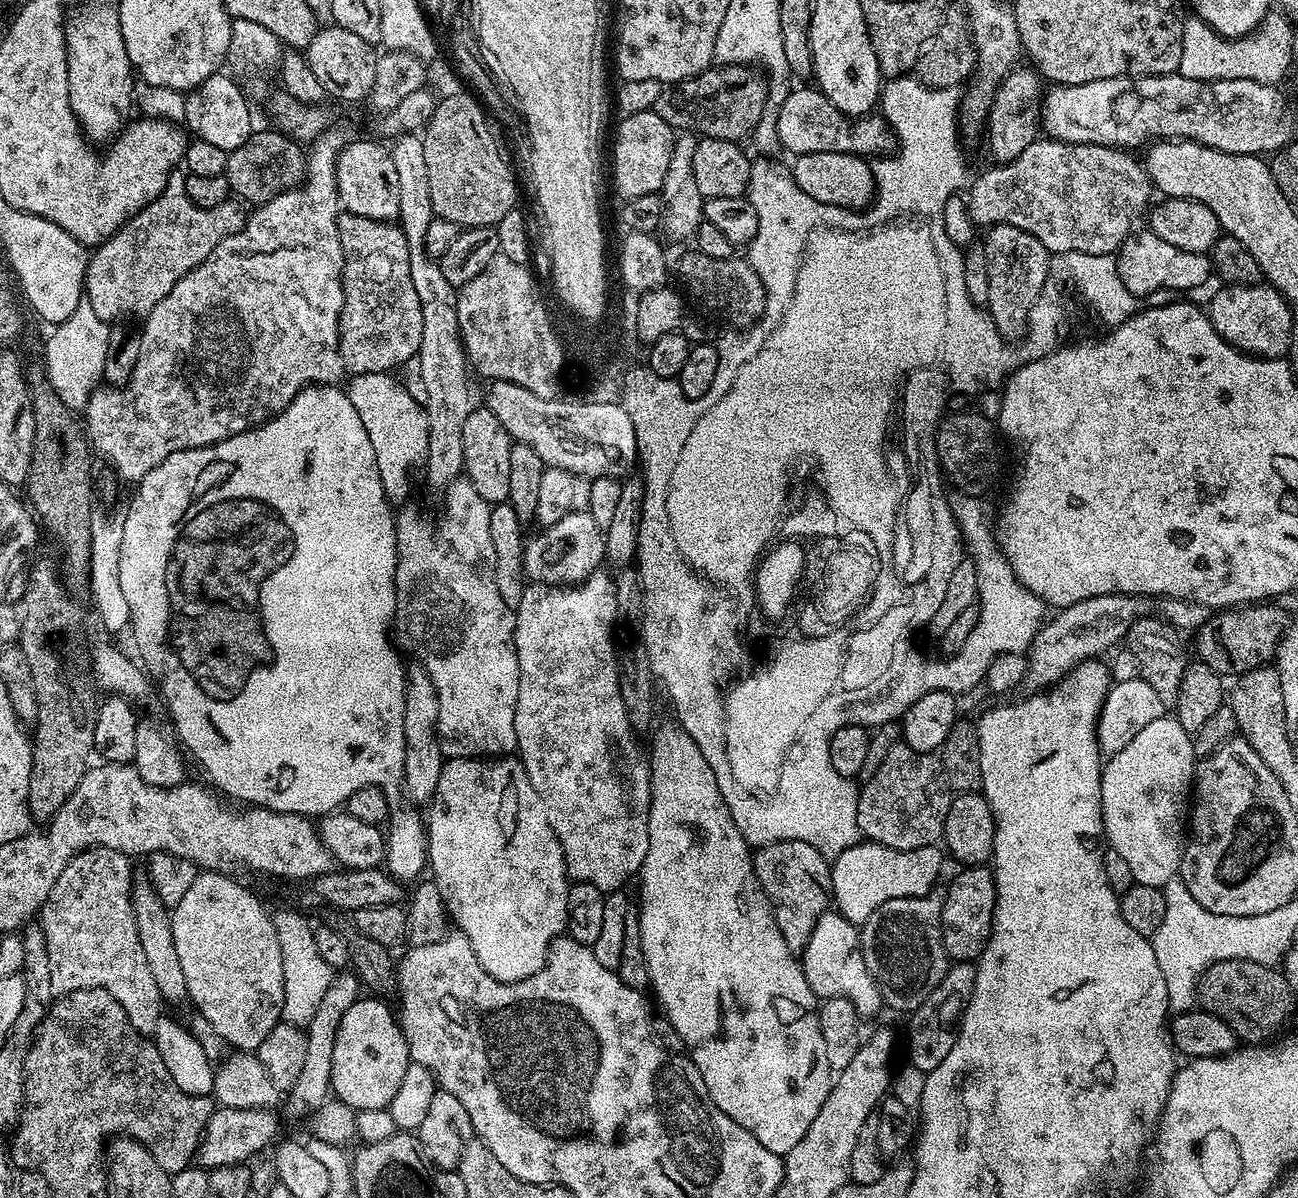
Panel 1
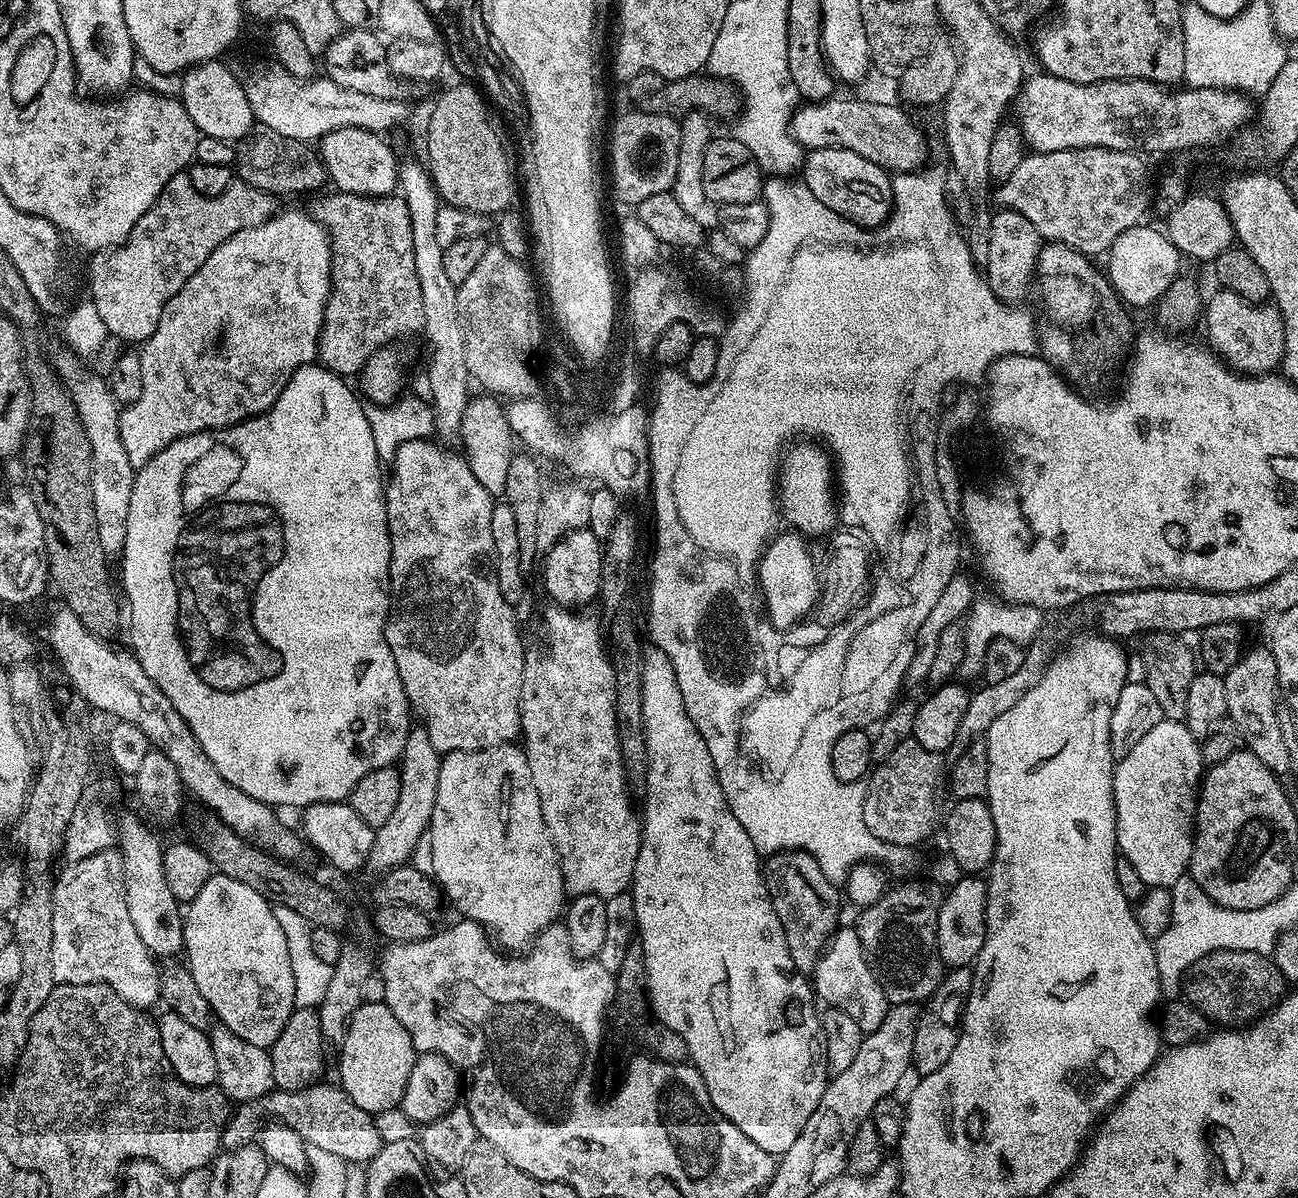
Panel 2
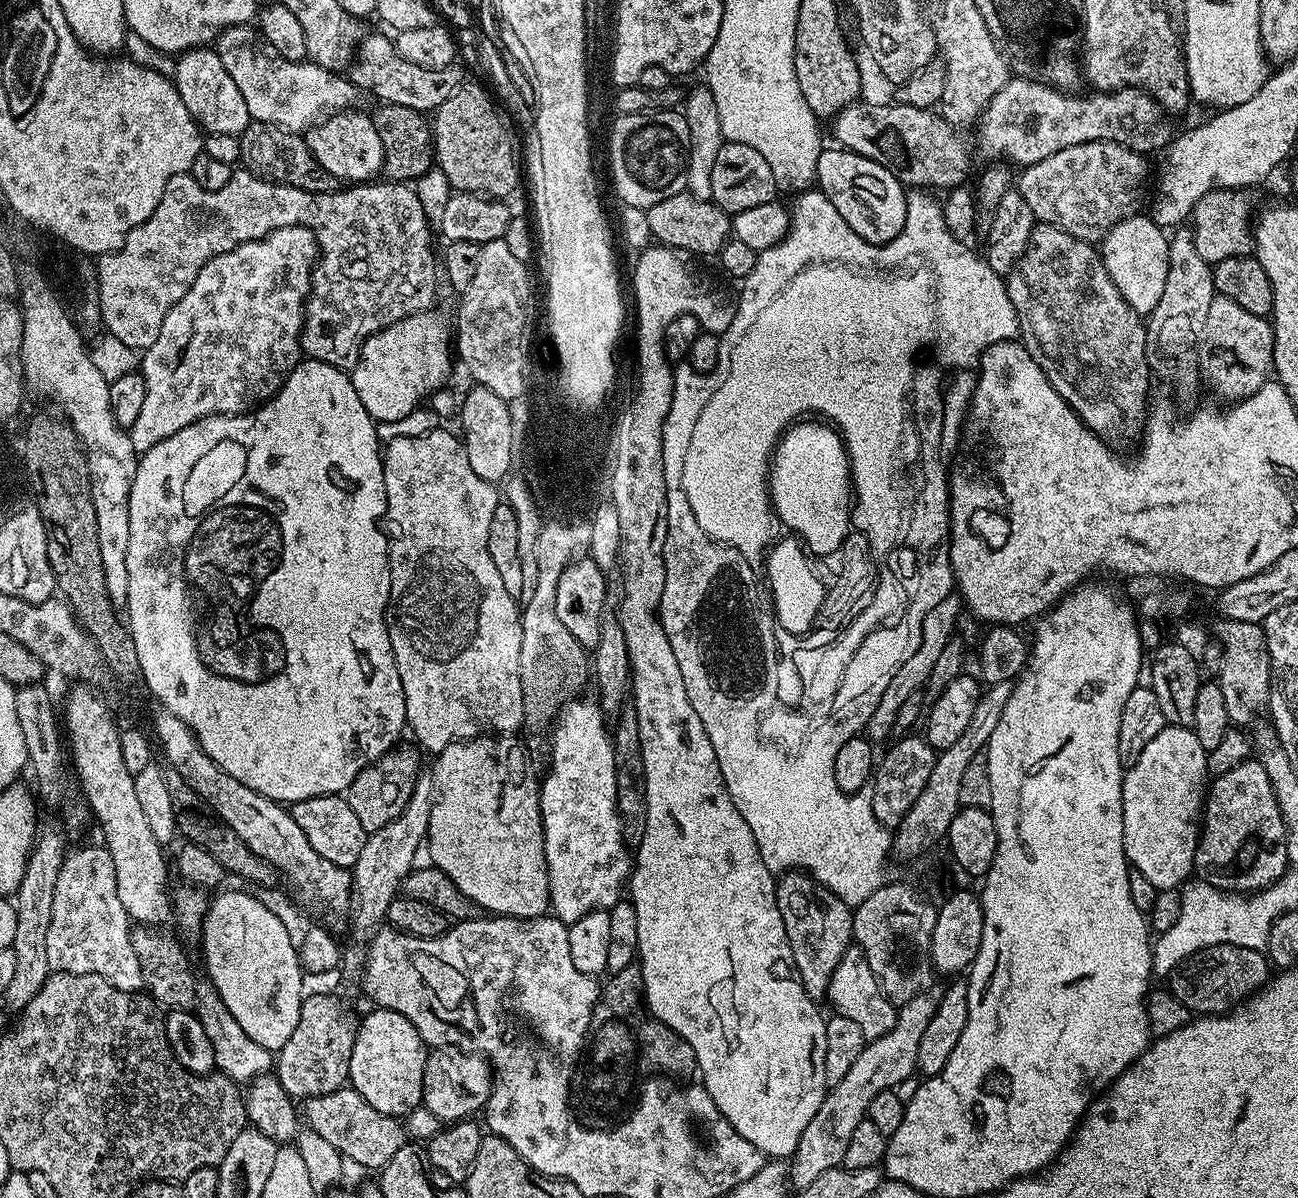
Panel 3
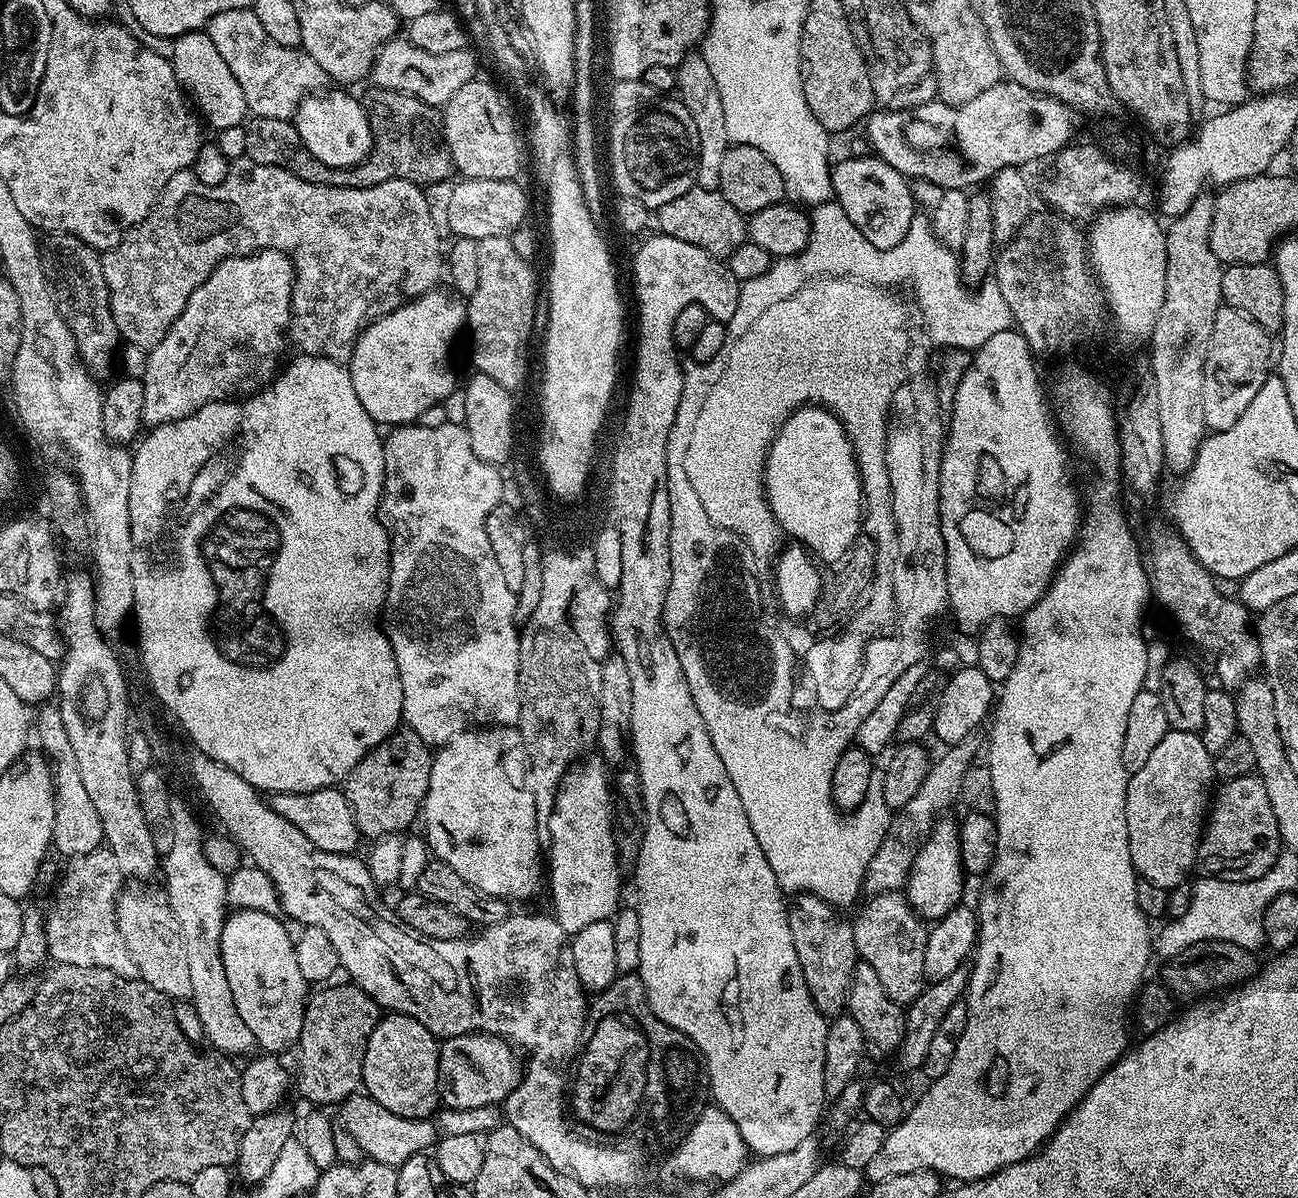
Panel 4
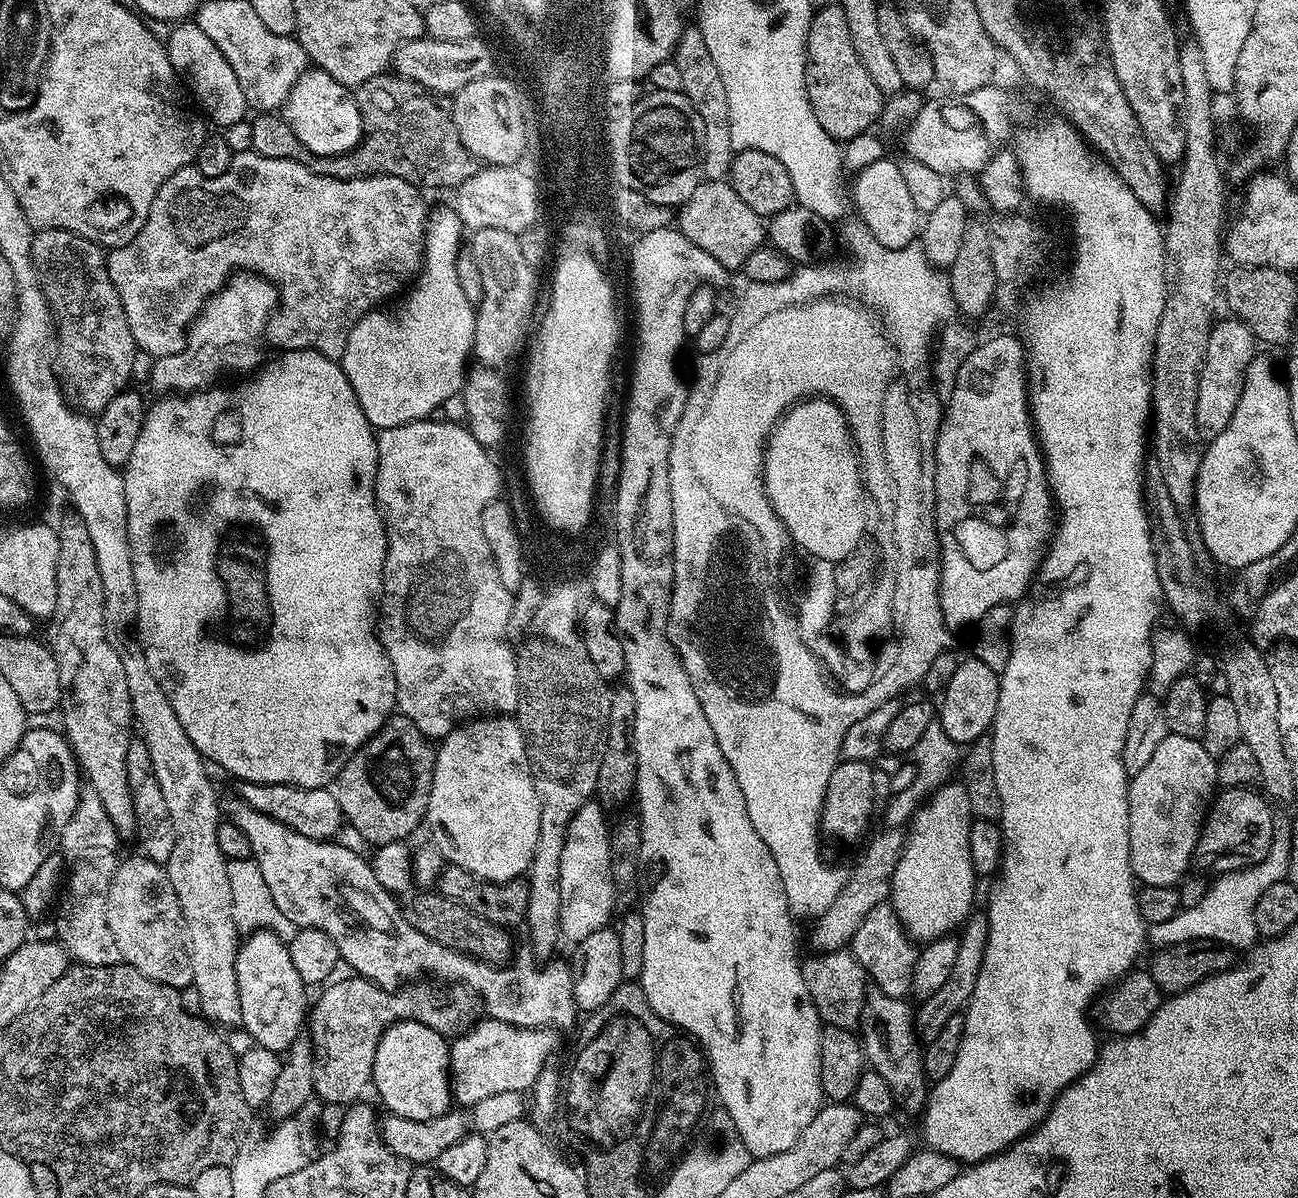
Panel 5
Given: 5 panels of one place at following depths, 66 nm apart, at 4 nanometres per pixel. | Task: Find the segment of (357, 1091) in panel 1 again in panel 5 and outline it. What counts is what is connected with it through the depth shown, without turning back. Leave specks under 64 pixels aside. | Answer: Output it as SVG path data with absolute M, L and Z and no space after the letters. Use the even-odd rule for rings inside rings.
M397 1020L384 1029L374 1054L371 1087L376 1088L387 1111L411 1120L438 1118L453 1103L448 1079L449 1041L438 1030L417 1020Z

